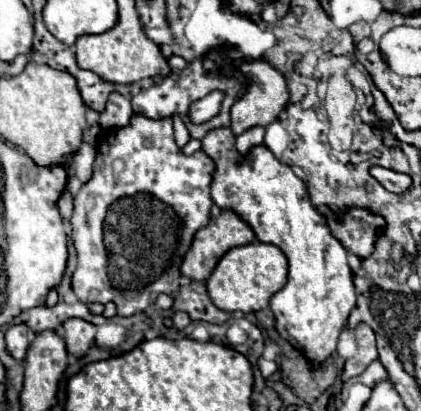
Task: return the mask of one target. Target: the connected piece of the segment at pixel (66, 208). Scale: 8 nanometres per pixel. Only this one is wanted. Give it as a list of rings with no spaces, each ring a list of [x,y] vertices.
[[[67,185],[65,191],[61,193],[57,207],[59,207],[59,211],[61,211],[61,217],[65,217],[65,219],[71,217],[71,213],[73,213],[73,195],[71,195],[71,191],[69,191],[69,185]]]

